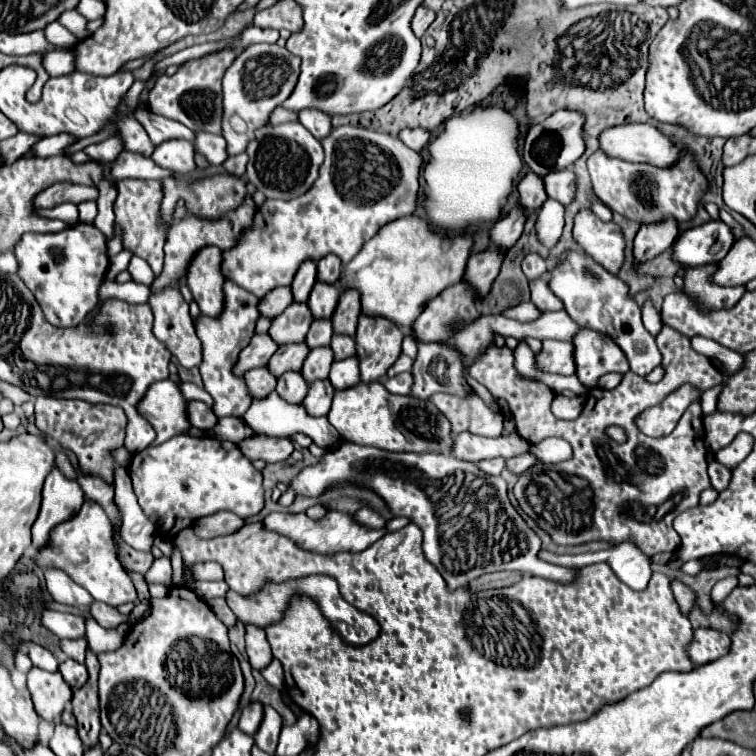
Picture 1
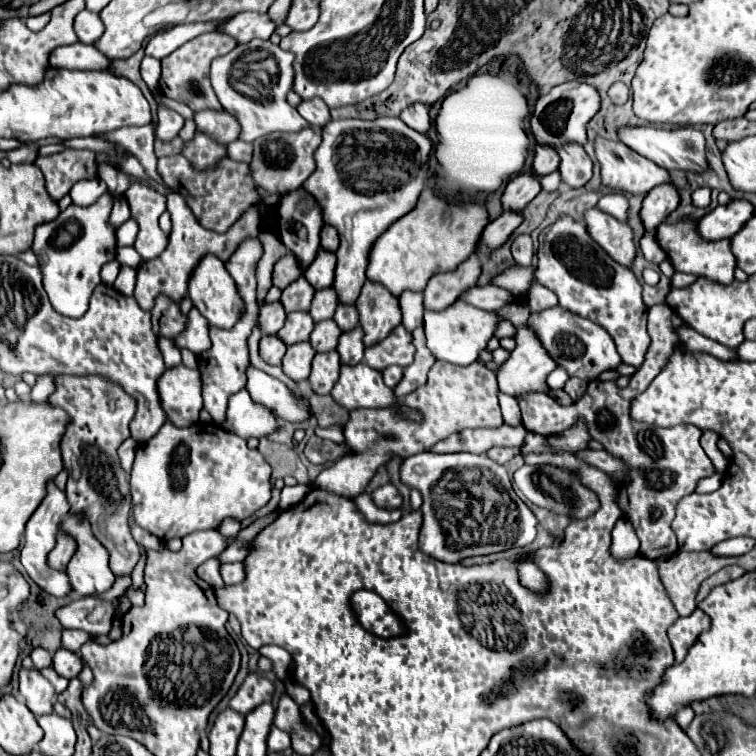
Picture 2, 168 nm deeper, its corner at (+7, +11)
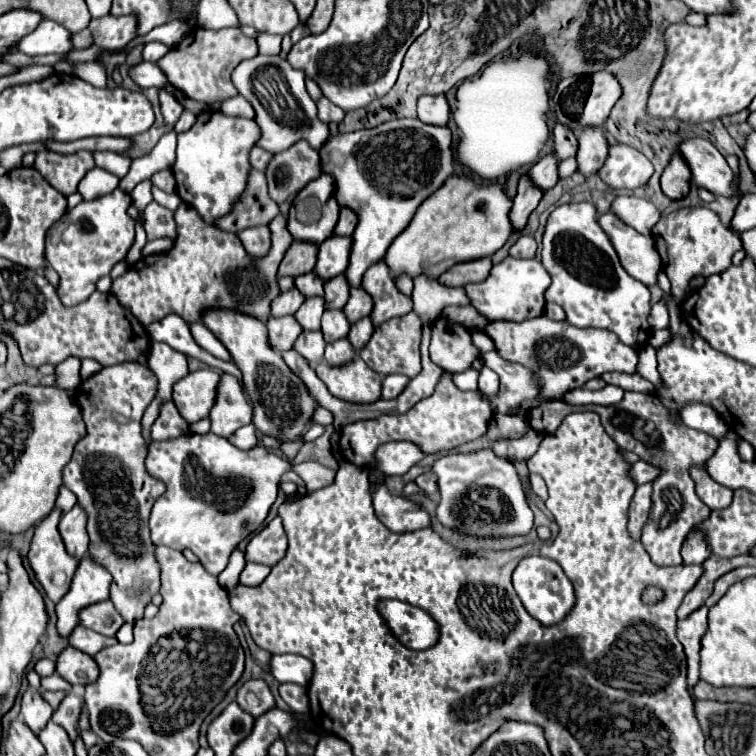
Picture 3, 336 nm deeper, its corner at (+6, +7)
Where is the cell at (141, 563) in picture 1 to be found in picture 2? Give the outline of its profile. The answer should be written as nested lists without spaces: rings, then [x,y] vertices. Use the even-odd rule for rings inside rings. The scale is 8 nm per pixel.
[[[58,376],[54,380],[54,386],[56,386],[56,390],[50,394],[48,404],[62,408],[70,418],[70,424],[66,424],[66,430],[64,430],[62,442],[60,442],[62,460],[70,472],[68,484],[66,484],[66,496],[68,496],[70,506],[72,506],[70,512],[84,512],[88,516],[92,530],[94,530],[94,536],[110,552],[112,572],[114,574],[130,574],[140,558],[140,548],[138,548],[138,544],[132,538],[130,528],[128,528],[128,512],[130,512],[130,504],[132,504],[130,484],[128,484],[126,472],[120,468],[116,450],[130,436],[128,424],[136,412],[134,398],[126,396],[126,392],[122,392],[122,388],[118,388],[118,384],[104,380],[100,376]]]

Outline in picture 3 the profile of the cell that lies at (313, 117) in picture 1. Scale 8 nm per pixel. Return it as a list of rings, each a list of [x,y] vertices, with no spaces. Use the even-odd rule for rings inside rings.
[[[321,98],[319,102],[317,102],[317,108],[319,108],[319,118],[323,120],[323,122],[341,122],[343,118],[345,118],[345,112],[339,108],[339,106],[335,106],[329,98]]]

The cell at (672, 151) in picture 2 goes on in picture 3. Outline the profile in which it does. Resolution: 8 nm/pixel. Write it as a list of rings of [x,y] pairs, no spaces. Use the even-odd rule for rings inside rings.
[[[703,138],[685,140],[679,146],[679,152],[689,162],[693,182],[699,188],[709,190],[715,196],[741,198],[739,188],[733,186],[737,178],[735,172],[729,168],[725,156],[709,140],[703,140]]]

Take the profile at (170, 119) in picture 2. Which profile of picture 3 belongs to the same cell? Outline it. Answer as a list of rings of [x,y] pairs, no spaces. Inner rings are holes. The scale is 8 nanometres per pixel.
[[[159,90],[159,102],[161,102],[161,114],[165,118],[165,122],[169,126],[173,126],[177,122],[177,118],[183,112],[183,106],[177,102],[177,98],[173,94],[169,94],[167,90]]]

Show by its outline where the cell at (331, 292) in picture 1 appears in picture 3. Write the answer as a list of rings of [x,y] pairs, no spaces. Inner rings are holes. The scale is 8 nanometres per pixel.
[[[329,236],[325,242],[319,244],[319,258],[315,272],[323,280],[329,280],[349,266],[349,254],[351,254],[351,236]]]

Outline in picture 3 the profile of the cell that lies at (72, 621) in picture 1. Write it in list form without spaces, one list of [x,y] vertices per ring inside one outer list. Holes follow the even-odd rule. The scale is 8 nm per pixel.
[[[103,600],[99,604],[93,604],[91,608],[83,608],[79,616],[81,616],[81,626],[87,626],[105,636],[115,636],[117,630],[123,626],[123,618],[119,616],[111,600]]]

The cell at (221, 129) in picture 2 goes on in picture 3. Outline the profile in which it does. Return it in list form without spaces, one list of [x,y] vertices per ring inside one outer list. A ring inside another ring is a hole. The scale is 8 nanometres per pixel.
[[[235,96],[235,98],[229,98],[223,102],[221,106],[221,112],[227,112],[229,116],[243,116],[243,118],[253,118],[255,116],[255,110],[253,106],[249,104],[249,100],[245,100],[243,96]]]

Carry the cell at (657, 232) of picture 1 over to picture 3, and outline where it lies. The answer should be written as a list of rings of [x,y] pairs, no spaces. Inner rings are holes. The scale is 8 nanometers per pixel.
[[[675,152],[671,162],[667,164],[667,168],[661,174],[663,194],[673,200],[685,198],[689,194],[689,182],[691,182],[691,168],[683,160],[683,156],[679,152]]]

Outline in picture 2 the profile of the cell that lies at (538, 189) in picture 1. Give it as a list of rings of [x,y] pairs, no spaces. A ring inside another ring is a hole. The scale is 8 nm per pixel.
[[[534,148],[534,162],[532,162],[532,172],[534,176],[542,178],[558,168],[558,154],[554,148]]]

